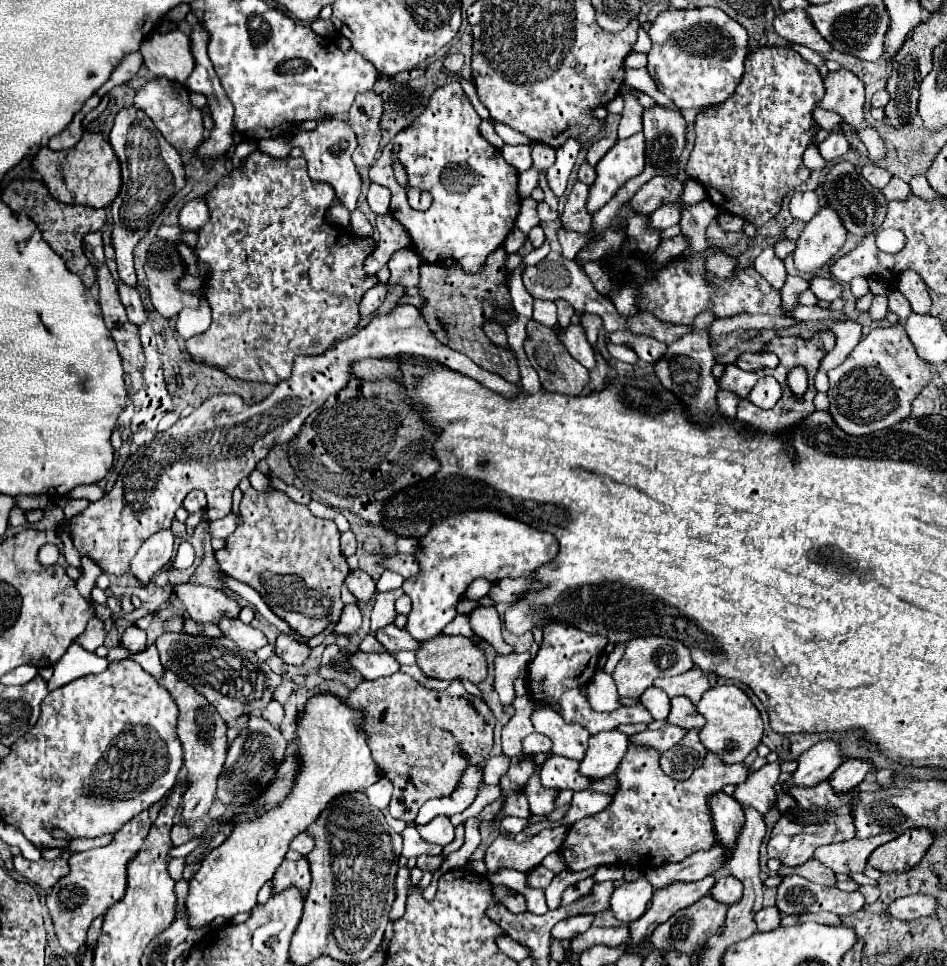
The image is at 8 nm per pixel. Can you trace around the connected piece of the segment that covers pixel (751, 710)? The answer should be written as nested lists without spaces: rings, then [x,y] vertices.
[[[735,684],[709,688],[697,704],[697,712],[707,720],[699,738],[707,750],[719,754],[725,762],[743,762],[751,750],[757,748],[763,736],[763,720],[749,696]]]

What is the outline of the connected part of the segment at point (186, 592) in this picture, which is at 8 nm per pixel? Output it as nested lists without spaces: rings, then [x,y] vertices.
[[[175,586],[175,596],[185,604],[189,616],[197,622],[219,622],[219,614],[239,614],[239,606],[221,588],[207,586]]]

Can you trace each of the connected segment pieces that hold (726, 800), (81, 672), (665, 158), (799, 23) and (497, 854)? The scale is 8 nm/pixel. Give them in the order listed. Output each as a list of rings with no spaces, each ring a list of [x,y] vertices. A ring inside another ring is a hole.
[[[717,792],[709,798],[709,808],[713,814],[713,824],[715,824],[715,836],[719,844],[727,850],[731,856],[731,850],[737,846],[737,838],[743,830],[745,814],[739,802],[735,802],[731,796]]]
[[[73,642],[63,654],[63,658],[55,662],[53,678],[47,682],[49,690],[61,688],[87,674],[101,674],[103,670],[107,670],[107,664],[107,658],[99,658],[97,654],[83,650],[77,642]]]
[[[655,104],[655,106],[651,106],[651,108],[647,108],[647,110],[643,112],[643,134],[645,134],[645,170],[643,170],[639,176],[631,178],[631,180],[613,196],[613,200],[611,200],[607,206],[603,206],[603,210],[599,210],[599,212],[595,214],[595,220],[593,220],[595,232],[605,230],[605,228],[611,224],[611,220],[617,216],[619,206],[621,206],[623,202],[629,202],[629,200],[633,198],[633,194],[635,194],[647,180],[651,180],[651,178],[657,176],[657,174],[675,176],[675,172],[677,172],[677,162],[679,162],[681,150],[683,150],[683,146],[685,146],[685,120],[683,120],[683,116],[681,116],[679,112],[667,108],[667,106]]]
[[[793,8],[789,12],[775,16],[773,28],[781,38],[803,44],[803,46],[815,50],[817,54],[831,52],[829,42],[825,42],[825,38],[811,26],[811,22],[807,22],[807,14],[803,14],[801,8]]]
[[[565,826],[561,828],[545,828],[539,834],[531,836],[527,842],[515,842],[513,836],[501,834],[485,852],[483,862],[489,874],[495,874],[503,868],[511,868],[517,872],[529,872],[531,868],[539,866],[541,860],[551,854],[559,852],[561,842],[567,836]]]

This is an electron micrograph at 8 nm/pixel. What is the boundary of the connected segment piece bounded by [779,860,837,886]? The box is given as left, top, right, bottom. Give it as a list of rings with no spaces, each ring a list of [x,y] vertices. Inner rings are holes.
[[[809,860],[801,866],[781,866],[779,870],[779,876],[791,876],[791,874],[799,874],[815,884],[821,884],[821,886],[835,886],[837,884],[837,878],[835,874],[831,874],[831,870],[827,870],[825,866],[819,866],[819,862],[815,860]]]

